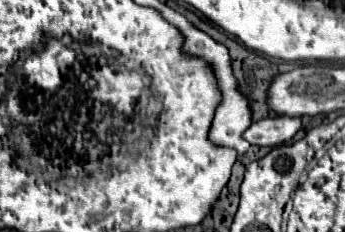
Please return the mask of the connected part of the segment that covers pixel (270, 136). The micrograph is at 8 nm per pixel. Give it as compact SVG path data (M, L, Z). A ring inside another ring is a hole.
M277 116L253 122L249 130L243 134L243 138L259 146L279 146L289 142L299 130L301 130L301 118Z

